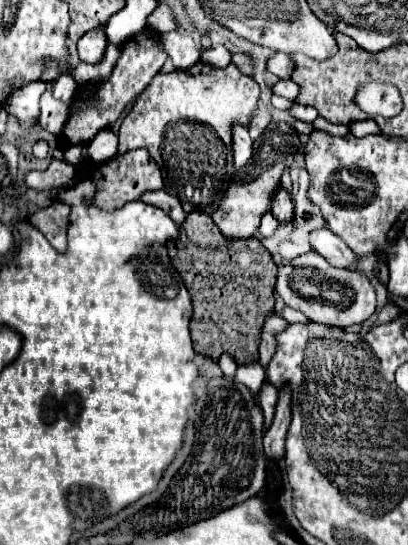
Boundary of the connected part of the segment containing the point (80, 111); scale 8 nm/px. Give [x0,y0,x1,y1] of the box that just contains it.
[62,26,166,144]

